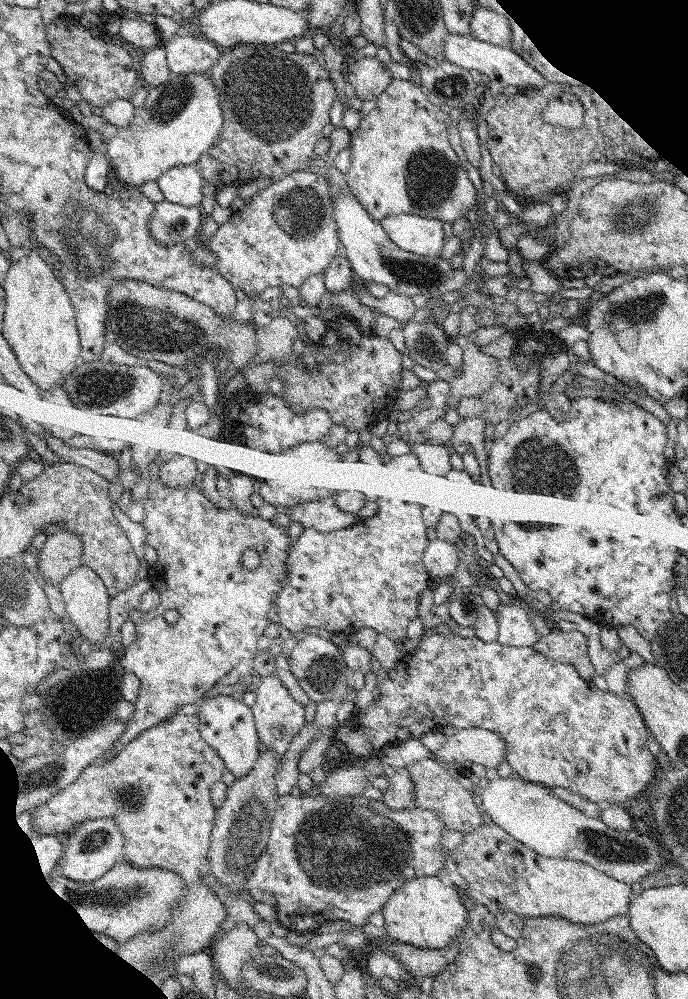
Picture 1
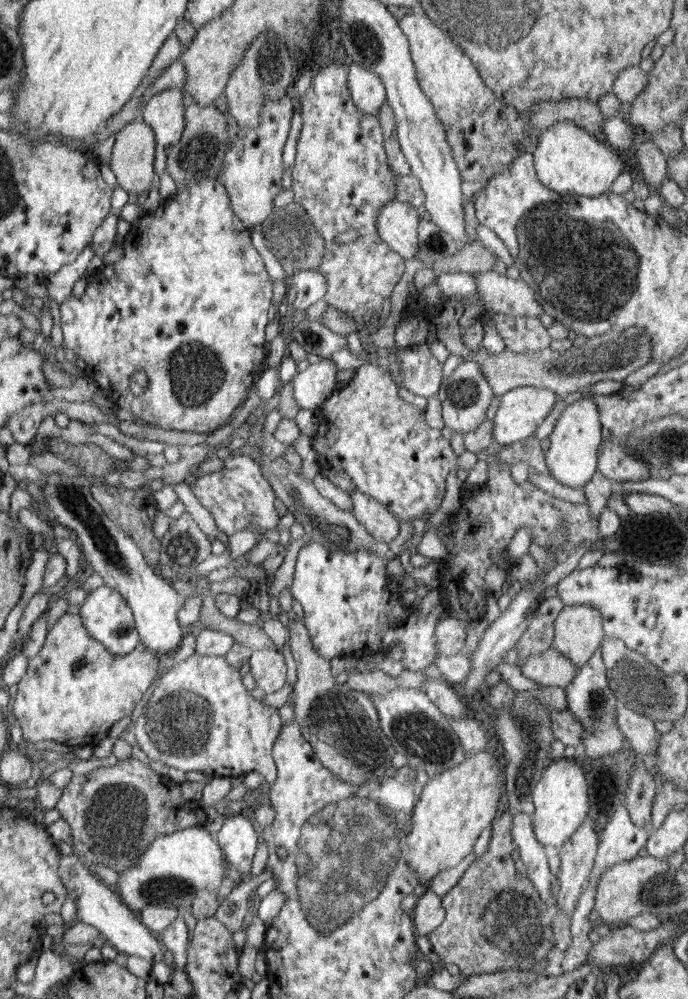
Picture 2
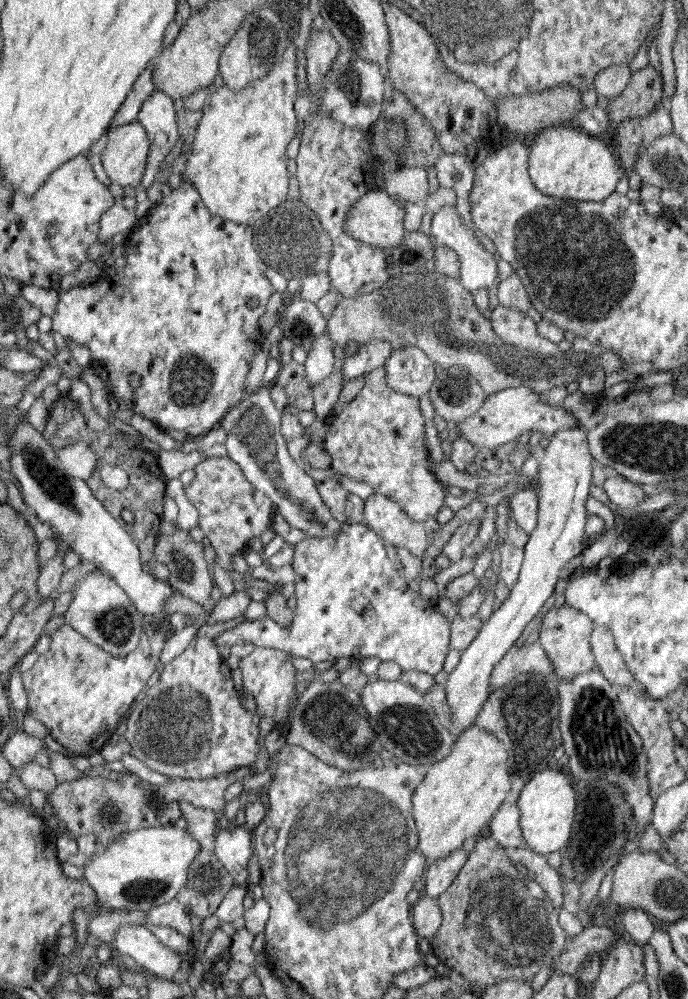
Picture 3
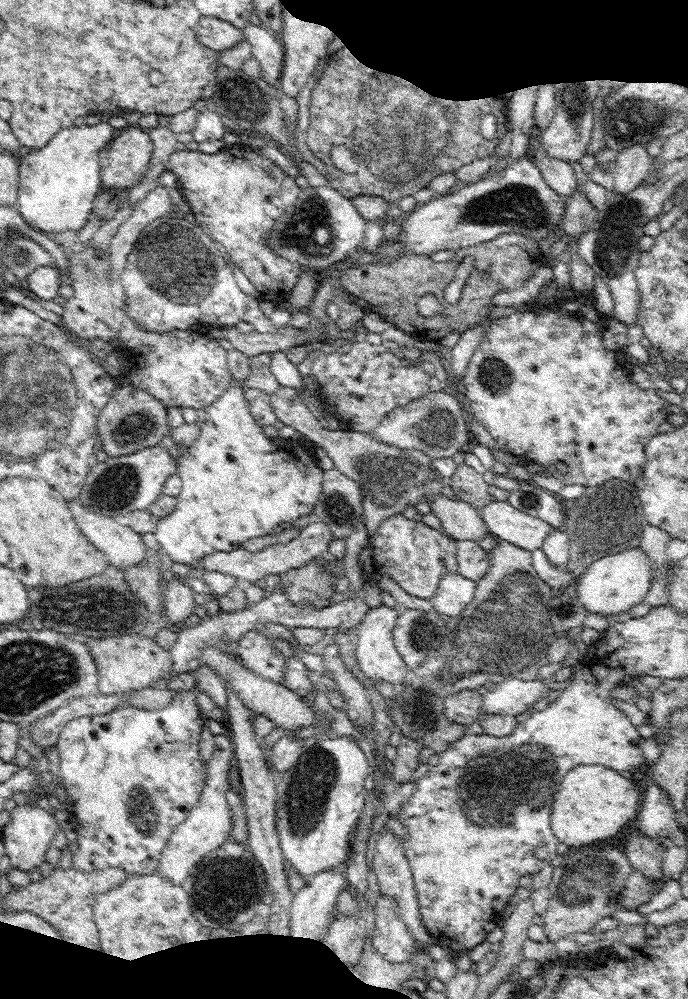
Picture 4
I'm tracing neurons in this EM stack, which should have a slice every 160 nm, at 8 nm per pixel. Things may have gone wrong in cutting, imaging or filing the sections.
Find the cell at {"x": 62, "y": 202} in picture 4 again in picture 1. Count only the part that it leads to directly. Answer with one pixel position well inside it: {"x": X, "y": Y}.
{"x": 179, "y": 122}

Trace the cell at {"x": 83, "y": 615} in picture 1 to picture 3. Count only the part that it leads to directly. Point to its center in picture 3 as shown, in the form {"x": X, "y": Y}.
{"x": 565, "y": 633}

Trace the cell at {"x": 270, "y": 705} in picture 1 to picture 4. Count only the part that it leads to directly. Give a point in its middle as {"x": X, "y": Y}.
{"x": 377, "y": 660}

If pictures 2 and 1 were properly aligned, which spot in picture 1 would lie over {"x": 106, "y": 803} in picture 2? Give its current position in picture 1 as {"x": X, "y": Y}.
{"x": 298, "y": 98}

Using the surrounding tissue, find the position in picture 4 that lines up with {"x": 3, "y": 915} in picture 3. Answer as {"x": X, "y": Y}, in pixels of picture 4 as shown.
{"x": 45, "y": 53}

